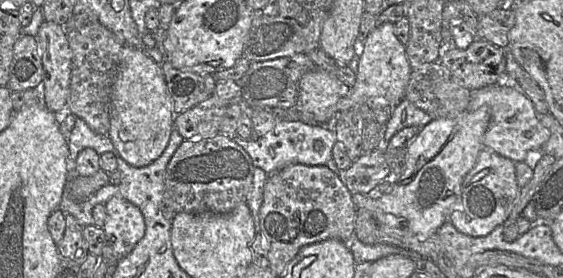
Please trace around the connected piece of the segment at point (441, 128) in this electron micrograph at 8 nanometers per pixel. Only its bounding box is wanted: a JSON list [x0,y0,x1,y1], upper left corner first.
[352,106,490,236]

